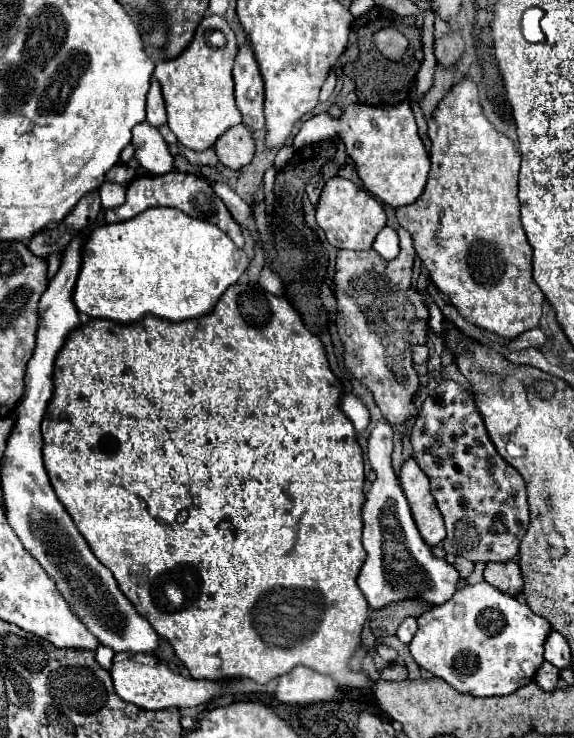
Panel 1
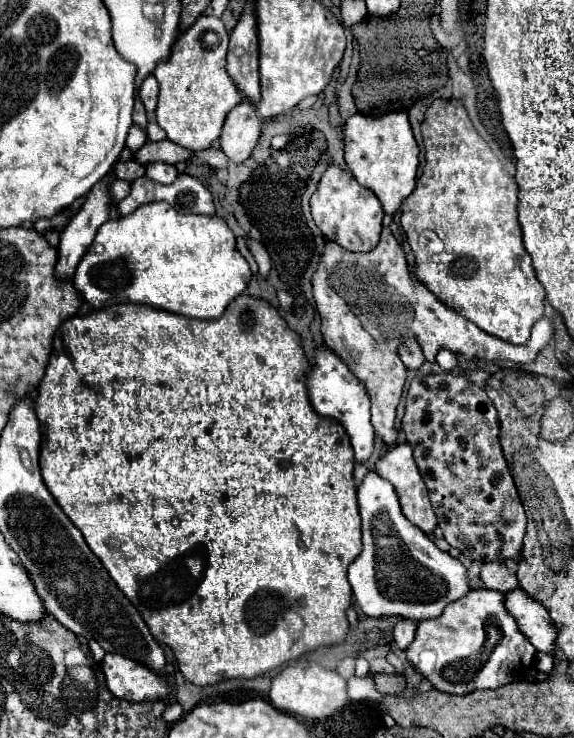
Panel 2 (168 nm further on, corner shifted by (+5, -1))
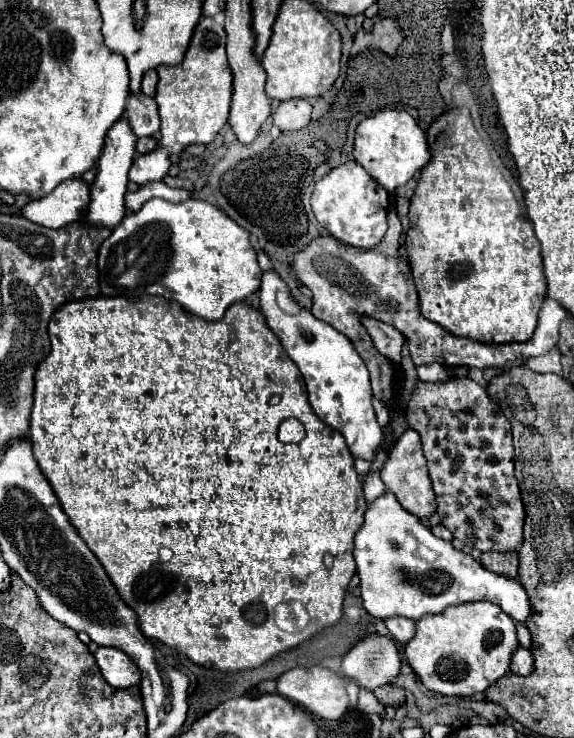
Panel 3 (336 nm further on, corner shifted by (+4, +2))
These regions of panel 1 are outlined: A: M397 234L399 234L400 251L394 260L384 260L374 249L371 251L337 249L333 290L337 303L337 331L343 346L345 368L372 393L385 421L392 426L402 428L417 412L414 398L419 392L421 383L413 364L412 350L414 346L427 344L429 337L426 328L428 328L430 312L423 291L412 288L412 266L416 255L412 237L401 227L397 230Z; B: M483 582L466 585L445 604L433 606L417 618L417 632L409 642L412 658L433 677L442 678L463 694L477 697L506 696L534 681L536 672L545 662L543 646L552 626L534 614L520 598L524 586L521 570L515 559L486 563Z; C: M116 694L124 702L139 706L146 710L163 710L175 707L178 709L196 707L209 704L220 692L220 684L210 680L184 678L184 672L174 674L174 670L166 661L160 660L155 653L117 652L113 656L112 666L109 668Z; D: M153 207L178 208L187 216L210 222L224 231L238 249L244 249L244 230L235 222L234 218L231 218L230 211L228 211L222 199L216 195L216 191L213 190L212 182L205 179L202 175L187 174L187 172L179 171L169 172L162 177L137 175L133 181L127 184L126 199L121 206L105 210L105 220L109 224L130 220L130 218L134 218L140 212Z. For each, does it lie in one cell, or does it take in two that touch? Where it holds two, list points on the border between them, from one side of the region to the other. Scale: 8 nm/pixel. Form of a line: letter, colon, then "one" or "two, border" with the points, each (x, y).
A: one
B: two, border (485, 581), (501, 591), (519, 598)
C: one
D: one

